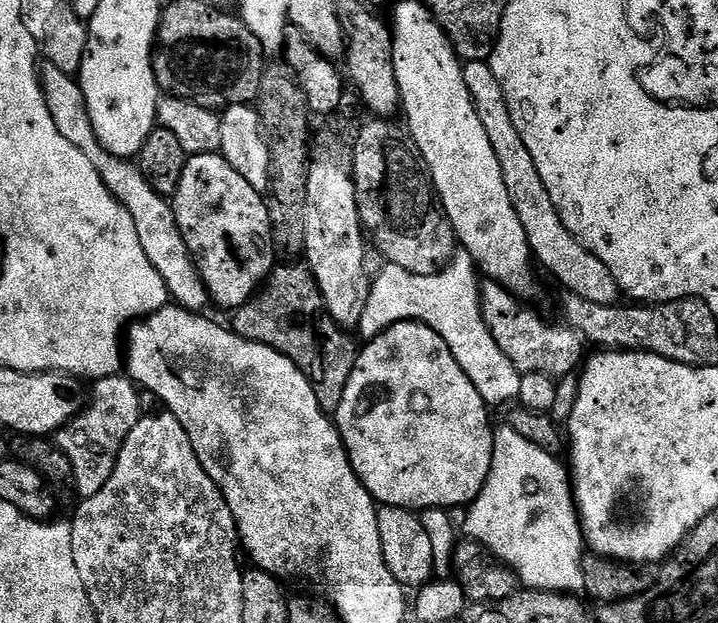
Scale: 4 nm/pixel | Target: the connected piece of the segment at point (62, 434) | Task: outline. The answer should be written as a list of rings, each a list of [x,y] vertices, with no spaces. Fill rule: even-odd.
[[[127,375],[107,376],[91,385],[90,399],[80,413],[54,436],[55,444],[64,451],[66,458],[70,458],[72,482],[77,497],[87,498],[98,494],[98,490],[110,482],[118,454],[126,438],[130,438],[130,430],[138,426],[140,418],[138,388]]]

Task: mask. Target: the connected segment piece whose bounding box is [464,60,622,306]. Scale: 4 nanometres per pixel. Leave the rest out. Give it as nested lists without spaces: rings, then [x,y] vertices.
[[[467,61],[464,64],[464,77],[466,90],[470,90],[478,118],[482,118],[482,126],[486,126],[490,146],[494,146],[494,154],[498,154],[498,166],[502,166],[506,190],[510,190],[514,210],[518,210],[518,218],[522,218],[535,263],[541,269],[544,267],[565,288],[565,293],[598,306],[617,303],[622,293],[614,274],[610,274],[610,270],[606,270],[606,266],[602,266],[602,262],[598,262],[598,258],[586,250],[586,246],[579,244],[574,234],[566,230],[562,218],[558,218],[558,210],[554,210],[554,202],[550,202],[550,194],[546,194],[546,186],[542,186],[542,174],[538,174],[538,166],[534,166],[534,158],[530,158],[530,150],[526,150],[526,142],[522,142],[514,126],[514,118],[510,118],[506,94],[502,94],[502,86],[498,86],[498,78],[494,78],[491,63]]]

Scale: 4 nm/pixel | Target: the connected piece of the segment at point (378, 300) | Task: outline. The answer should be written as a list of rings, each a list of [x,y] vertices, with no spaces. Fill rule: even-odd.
[[[463,250],[457,251],[452,263],[434,276],[419,276],[410,270],[402,270],[397,264],[385,263],[383,267],[371,281],[370,298],[363,311],[362,333],[365,341],[375,339],[388,327],[405,320],[423,322],[440,334],[446,346],[450,346],[458,366],[462,366],[466,378],[474,382],[485,404],[495,406],[508,404],[511,400],[512,403],[519,401],[522,374],[514,362],[502,354],[502,346],[494,342],[494,334],[490,334],[486,326],[480,309],[482,280],[472,255]]]

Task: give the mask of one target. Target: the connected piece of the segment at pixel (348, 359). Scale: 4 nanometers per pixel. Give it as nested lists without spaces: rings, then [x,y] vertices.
[[[284,262],[272,273],[252,299],[231,313],[232,331],[250,342],[270,346],[278,354],[290,358],[310,382],[322,411],[335,414],[342,403],[346,384],[355,368],[358,345],[349,333],[334,322],[324,308],[322,290],[307,263]]]

